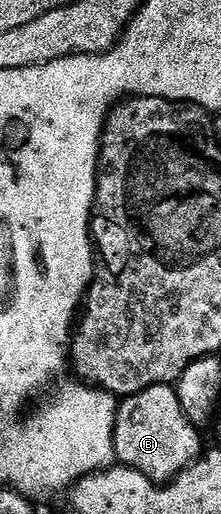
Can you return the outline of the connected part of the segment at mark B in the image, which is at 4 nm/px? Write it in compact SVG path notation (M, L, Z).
M164 383L124 396L117 408L113 453L116 462L143 473L152 483L168 483L202 458L199 427L188 419L180 405L176 386Z

